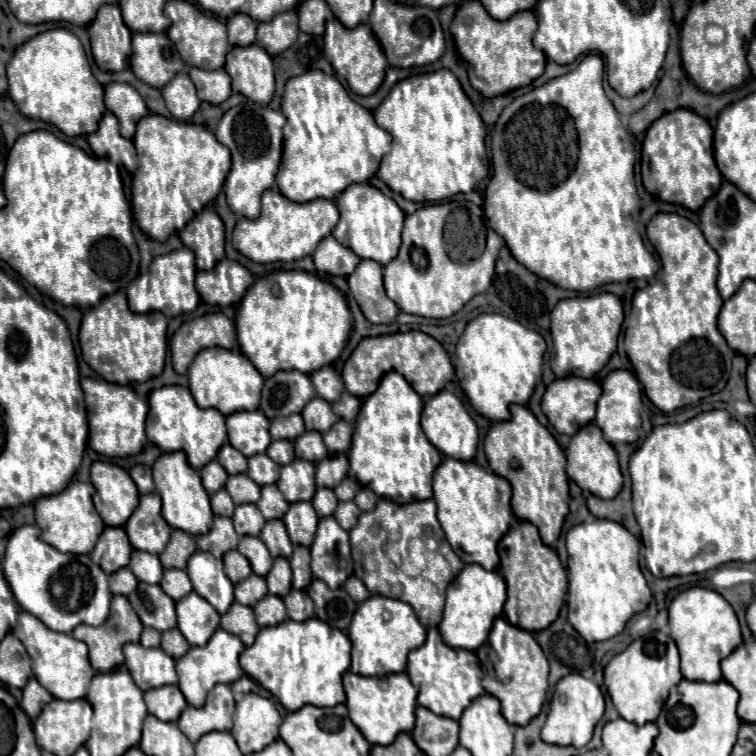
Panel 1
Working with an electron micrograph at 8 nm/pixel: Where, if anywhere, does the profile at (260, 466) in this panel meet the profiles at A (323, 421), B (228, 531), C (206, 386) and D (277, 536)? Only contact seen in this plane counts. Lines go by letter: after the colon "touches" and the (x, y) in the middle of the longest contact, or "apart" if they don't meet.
A: apart
B: apart
C: apart
D: apart

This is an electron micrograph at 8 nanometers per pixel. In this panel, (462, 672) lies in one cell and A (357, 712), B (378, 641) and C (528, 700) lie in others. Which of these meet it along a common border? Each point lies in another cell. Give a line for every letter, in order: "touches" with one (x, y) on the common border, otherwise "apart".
A: touches (414, 685)
B: touches (415, 648)
C: touches (482, 672)

